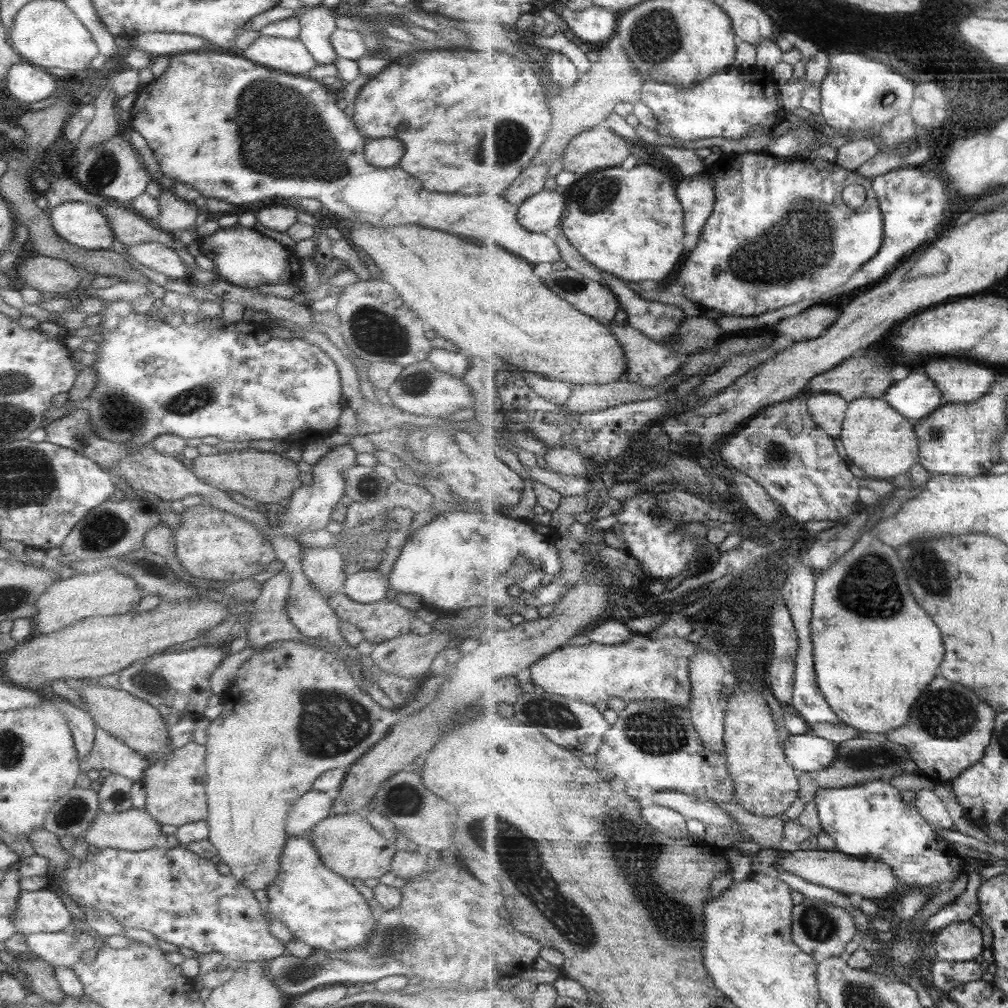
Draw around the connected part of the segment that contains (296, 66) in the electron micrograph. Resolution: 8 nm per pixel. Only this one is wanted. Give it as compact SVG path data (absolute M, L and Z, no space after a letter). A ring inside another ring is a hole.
M259 35L241 50L241 56L273 71L299 76L305 76L315 65L312 56L296 38Z

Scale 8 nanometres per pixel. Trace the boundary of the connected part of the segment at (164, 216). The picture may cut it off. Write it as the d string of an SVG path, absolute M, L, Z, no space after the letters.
M164 189L156 202L158 214L153 225L159 230L177 234L195 226L195 207L177 198L169 189Z

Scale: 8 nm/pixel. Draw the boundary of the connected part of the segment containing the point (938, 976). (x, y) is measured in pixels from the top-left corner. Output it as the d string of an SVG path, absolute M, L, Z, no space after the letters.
M936 960L931 968L932 984L943 992L957 988L966 982L975 982L983 978L983 966L974 960L965 962L949 962Z

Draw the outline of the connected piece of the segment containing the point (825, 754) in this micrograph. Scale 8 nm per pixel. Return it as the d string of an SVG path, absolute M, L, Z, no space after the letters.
M789 735L783 742L788 760L800 773L819 773L831 767L839 756L838 743L819 735Z

